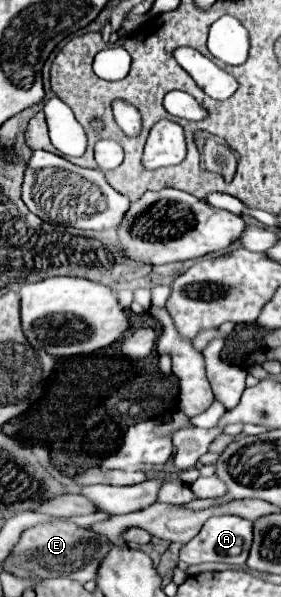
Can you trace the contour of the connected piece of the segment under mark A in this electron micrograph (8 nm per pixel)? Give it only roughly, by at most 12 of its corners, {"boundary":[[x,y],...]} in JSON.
{"boundary":[[209,518],[179,560],[245,564],[253,524]]}

